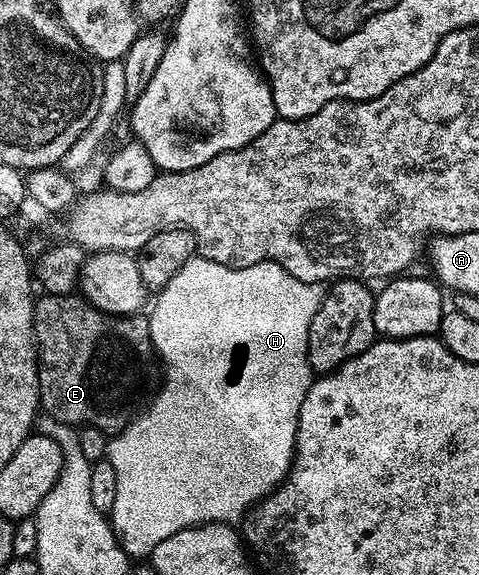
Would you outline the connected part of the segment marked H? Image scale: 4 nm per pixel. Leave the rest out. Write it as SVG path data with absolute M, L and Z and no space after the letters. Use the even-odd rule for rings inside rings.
M201 257L190 259L188 265L184 265L184 269L180 269L180 273L176 273L176 277L172 277L172 281L168 281L168 285L157 292L155 299L158 300L155 301L154 308L153 303L149 308L148 318L150 340L154 343L159 360L164 364L164 382L149 406L106 444L106 459L118 476L118 496L108 518L118 543L127 556L149 557L156 545L164 541L164 537L172 537L172 533L180 533L180 529L185 527L197 527L199 523L230 523L233 515L241 516L247 509L265 499L290 474L290 464L294 462L300 405L304 405L304 397L308 397L312 382L310 362L306 356L308 333L312 329L312 317L316 317L316 309L320 309L326 293L327 288L323 284L300 281L300 277L292 277L288 269L273 261L236 267Z

